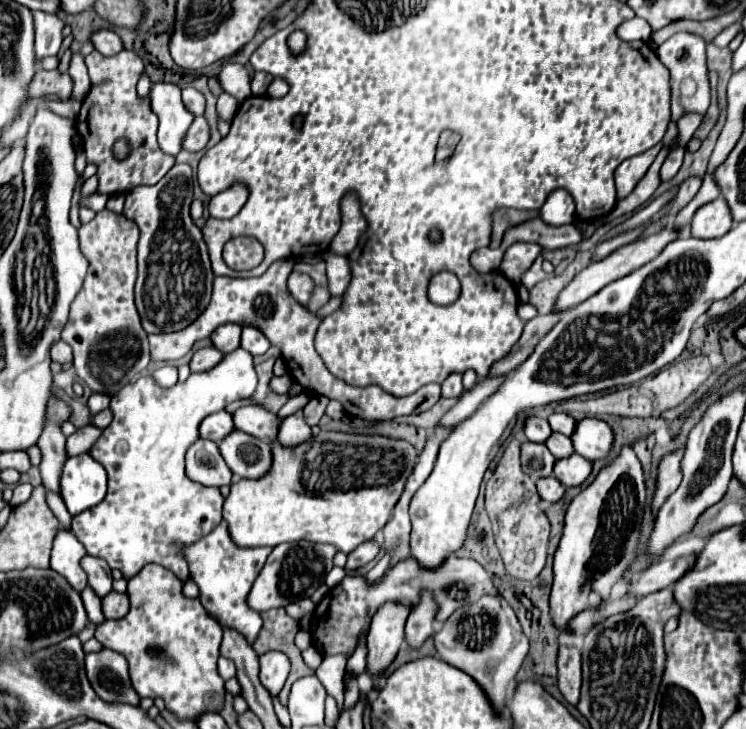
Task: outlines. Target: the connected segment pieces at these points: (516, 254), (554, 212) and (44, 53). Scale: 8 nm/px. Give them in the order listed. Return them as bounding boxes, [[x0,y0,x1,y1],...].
[[499,243,543,283],[539,189,575,225],[33,11,63,59]]

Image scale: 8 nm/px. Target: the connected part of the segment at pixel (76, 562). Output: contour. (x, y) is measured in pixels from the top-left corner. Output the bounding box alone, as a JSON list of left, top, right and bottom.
[51,529,87,591]

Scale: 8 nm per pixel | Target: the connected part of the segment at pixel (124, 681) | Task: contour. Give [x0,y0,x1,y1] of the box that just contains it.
[85,647,141,707]

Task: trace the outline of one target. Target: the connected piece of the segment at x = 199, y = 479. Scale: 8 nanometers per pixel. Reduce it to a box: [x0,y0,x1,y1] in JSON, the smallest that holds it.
[185,439,231,487]

